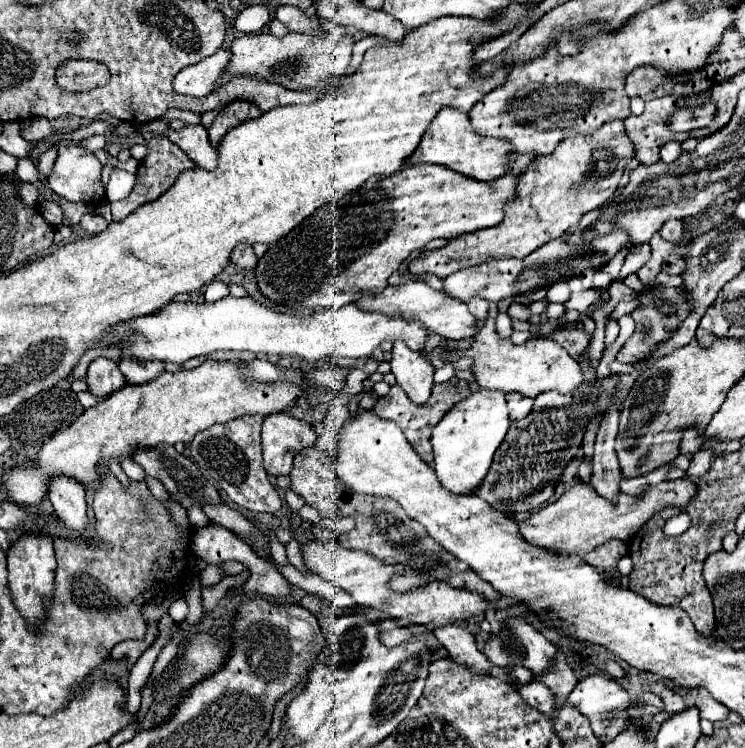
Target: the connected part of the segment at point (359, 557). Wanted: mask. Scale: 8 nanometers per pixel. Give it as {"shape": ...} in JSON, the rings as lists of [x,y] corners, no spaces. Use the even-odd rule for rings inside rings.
{"shape":[[[317,538],[305,540],[301,544],[301,556],[303,556],[303,564],[309,572],[313,572],[313,574],[325,578],[327,582],[349,592],[359,606],[383,610],[391,618],[405,618],[405,620],[409,620],[407,624],[445,626],[453,620],[471,620],[473,616],[483,616],[487,612],[485,596],[481,596],[477,592],[453,588],[453,586],[449,586],[445,582],[437,582],[437,580],[433,580],[433,584],[427,584],[425,588],[417,588],[413,592],[393,592],[389,588],[389,576],[393,576],[393,572],[401,572],[401,566],[389,566],[365,552],[347,550],[337,540],[329,540],[329,542],[321,542]]]}

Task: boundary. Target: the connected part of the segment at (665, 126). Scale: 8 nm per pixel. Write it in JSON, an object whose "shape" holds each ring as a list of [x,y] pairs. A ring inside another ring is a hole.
{"shape":[[[675,96],[653,98],[645,104],[645,112],[641,116],[625,118],[625,132],[635,144],[635,158],[641,164],[653,164],[659,160],[659,150],[663,144],[675,140],[685,142],[687,138],[705,138],[713,134],[713,128],[693,130],[685,134],[677,134],[669,130],[669,116],[675,112]]]}

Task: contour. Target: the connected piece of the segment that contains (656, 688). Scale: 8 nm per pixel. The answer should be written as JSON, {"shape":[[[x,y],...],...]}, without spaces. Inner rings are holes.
{"shape":[[[661,682],[651,684],[651,692],[655,692],[657,696],[661,696],[661,700],[665,702],[665,710],[667,710],[669,714],[677,714],[677,712],[683,712],[683,710],[687,708],[685,702],[683,702],[683,698],[681,698],[675,690],[667,688],[667,686],[661,684]]]}

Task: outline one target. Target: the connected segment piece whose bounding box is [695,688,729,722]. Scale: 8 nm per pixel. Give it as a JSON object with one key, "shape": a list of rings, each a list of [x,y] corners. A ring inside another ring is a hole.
{"shape":[[[699,688],[695,706],[699,708],[701,718],[707,718],[711,722],[725,720],[729,714],[729,708],[725,708],[723,704],[717,704],[717,700],[713,700],[713,696],[709,696],[709,692],[705,692],[705,688]]]}

